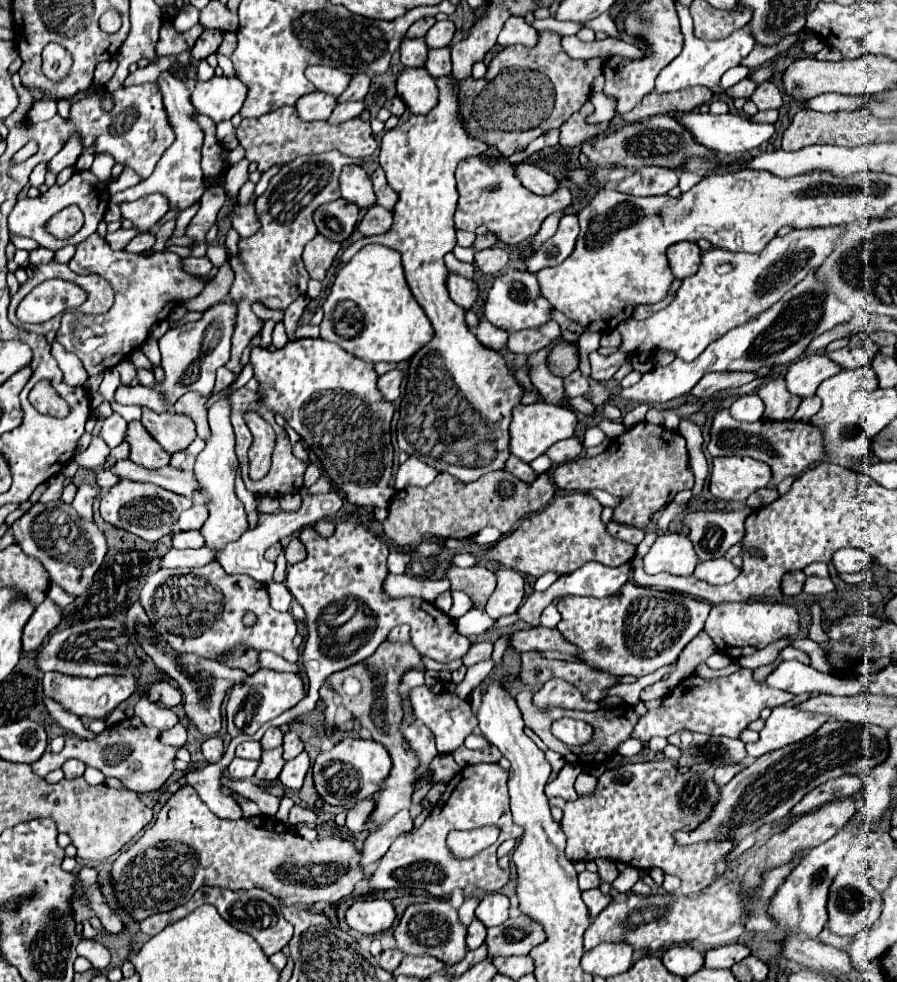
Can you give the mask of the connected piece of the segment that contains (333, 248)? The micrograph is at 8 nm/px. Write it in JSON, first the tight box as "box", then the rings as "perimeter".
{"box":[303,236,341,280],"perimeter":[[[315,236],[311,244],[305,246],[305,252],[303,252],[303,262],[309,276],[315,280],[325,280],[327,270],[331,268],[339,250],[341,250],[339,242],[331,242],[331,240],[325,240],[323,236]]]}

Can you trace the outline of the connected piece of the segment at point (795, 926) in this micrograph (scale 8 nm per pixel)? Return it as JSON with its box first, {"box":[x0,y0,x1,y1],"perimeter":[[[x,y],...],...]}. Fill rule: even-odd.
{"box":[769,824,871,936],"perimeter":[[[859,824],[859,826],[845,826],[839,834],[835,834],[831,840],[811,848],[803,860],[799,862],[799,866],[789,874],[789,878],[781,884],[781,888],[777,890],[777,894],[771,898],[771,906],[769,906],[769,914],[779,920],[781,926],[787,926],[795,932],[807,934],[807,936],[817,936],[825,924],[827,924],[827,892],[829,886],[835,878],[835,874],[841,870],[843,864],[843,854],[847,854],[847,850],[859,840],[859,836],[863,832],[869,832],[871,826],[869,824]]]}

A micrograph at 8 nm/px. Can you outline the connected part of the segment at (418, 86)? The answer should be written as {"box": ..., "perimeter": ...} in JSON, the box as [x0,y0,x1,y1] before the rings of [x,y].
{"box":[397,68,439,114],"perimeter":[[[405,68],[397,80],[397,94],[411,114],[427,114],[435,108],[439,90],[425,68]]]}

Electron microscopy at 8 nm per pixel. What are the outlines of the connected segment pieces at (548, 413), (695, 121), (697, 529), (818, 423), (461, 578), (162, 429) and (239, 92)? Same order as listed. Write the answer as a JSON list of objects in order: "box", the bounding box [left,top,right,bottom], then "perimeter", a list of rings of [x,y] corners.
[{"box":[511,404,577,462],"perimeter":[[[517,404],[513,408],[513,420],[511,420],[511,454],[519,456],[523,462],[531,462],[537,456],[545,454],[555,442],[563,440],[563,438],[571,438],[577,426],[577,416],[575,412],[561,408],[561,406],[553,406],[553,404],[531,404],[531,406],[523,406]]]},{"box":[677,112,775,154],"perimeter":[[[687,112],[677,118],[679,118],[679,124],[683,124],[691,132],[691,136],[695,136],[697,144],[701,144],[709,150],[715,150],[715,154],[739,154],[739,152],[753,150],[753,148],[761,146],[763,142],[767,142],[775,132],[773,124],[753,124],[749,118],[741,118],[737,114],[715,116],[715,114]]]},{"box":[683,508,751,560],"perimeter":[[[751,508],[735,512],[687,512],[683,522],[689,526],[689,540],[699,560],[723,558],[725,552],[743,540],[743,522],[751,514]]]},{"box":[809,364,877,428],"perimeter":[[[865,364],[857,370],[841,370],[837,376],[827,378],[825,382],[819,384],[817,396],[823,400],[823,406],[815,416],[811,416],[809,422],[817,428],[825,428],[845,412],[857,390],[871,392],[875,388],[877,374],[871,364]]]},{"box":[447,564,495,608],"perimeter":[[[483,564],[471,568],[451,566],[447,572],[451,590],[463,590],[475,600],[475,608],[483,608],[495,590],[495,574]]]},{"box":[143,408,195,454],"perimeter":[[[143,408],[143,426],[147,432],[163,446],[167,454],[175,454],[181,450],[187,450],[187,446],[195,440],[195,422],[177,412],[167,412],[167,414],[157,414],[149,408]]]},{"box":[191,76,249,122],"perimeter":[[[213,76],[207,82],[197,82],[191,94],[195,110],[209,116],[213,122],[231,120],[243,106],[249,88],[239,78]]]}]

